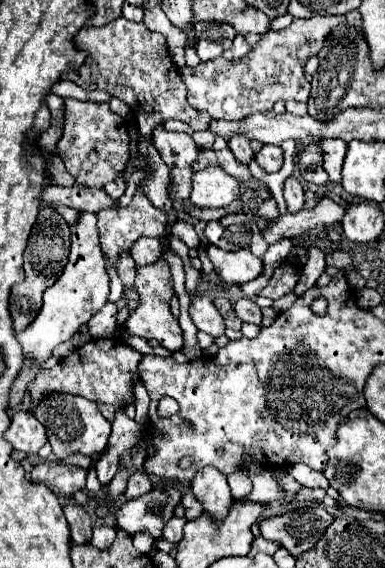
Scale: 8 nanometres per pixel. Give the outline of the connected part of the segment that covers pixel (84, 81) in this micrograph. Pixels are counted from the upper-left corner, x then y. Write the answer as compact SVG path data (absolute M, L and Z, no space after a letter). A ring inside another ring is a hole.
M120 16L106 26L82 28L74 36L74 46L86 52L86 62L90 66L82 66L86 68L82 70L84 74L64 76L64 80L80 84L84 90L104 90L110 96L124 100L132 110L138 108L138 122L144 138L152 138L152 130L170 118L186 122L192 130L208 128L210 116L194 110L186 100L186 86L168 56L166 38L148 30L144 22L130 22ZM90 72L100 76L90 76Z

